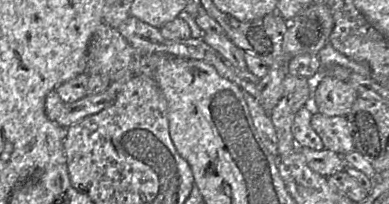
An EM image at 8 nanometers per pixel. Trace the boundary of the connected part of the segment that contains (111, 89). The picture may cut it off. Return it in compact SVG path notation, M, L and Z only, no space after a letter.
M124 80L110 83L109 87L102 93L87 95L71 103L62 101L55 91L51 91L46 96L45 114L52 122L68 128L110 106L123 85Z

